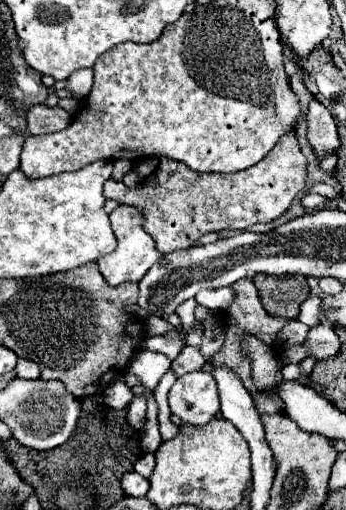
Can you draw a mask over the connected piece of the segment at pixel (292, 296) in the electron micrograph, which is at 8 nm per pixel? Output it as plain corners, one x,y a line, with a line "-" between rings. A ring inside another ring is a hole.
257,274
253,278
263,308
273,316
283,318
297,318
301,302
309,298
309,284
305,276
271,276
271,274

